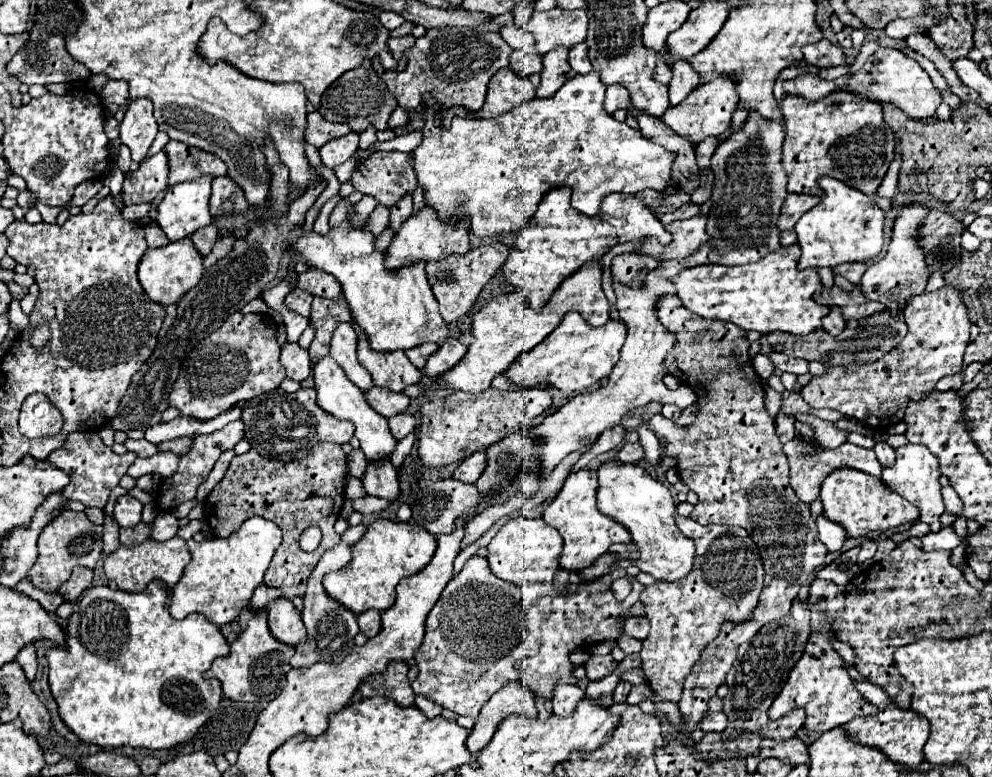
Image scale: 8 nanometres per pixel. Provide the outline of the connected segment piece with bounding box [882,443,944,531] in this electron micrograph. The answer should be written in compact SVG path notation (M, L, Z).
M906 443L896 449L896 463L892 467L882 469L882 481L890 485L896 493L900 493L904 499L914 503L920 509L920 521L930 525L930 531L940 531L940 515L944 513L944 503L942 503L942 485L940 485L940 463L938 459L928 451L924 445L914 445Z

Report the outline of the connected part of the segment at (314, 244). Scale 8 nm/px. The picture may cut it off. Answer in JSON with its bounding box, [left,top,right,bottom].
[288,203,448,351]

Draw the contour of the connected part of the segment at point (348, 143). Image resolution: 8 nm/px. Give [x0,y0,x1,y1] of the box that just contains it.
[320,133,358,169]

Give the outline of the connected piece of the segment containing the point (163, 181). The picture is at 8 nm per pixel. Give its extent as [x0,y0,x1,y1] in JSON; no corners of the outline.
[124,151,168,203]

